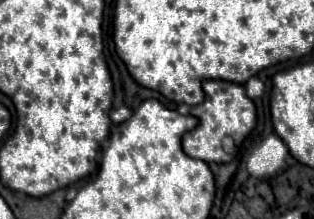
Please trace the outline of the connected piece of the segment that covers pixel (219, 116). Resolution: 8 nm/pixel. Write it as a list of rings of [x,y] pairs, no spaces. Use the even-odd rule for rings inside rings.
[[[203,81],[203,91],[205,91],[205,101],[191,109],[191,115],[199,119],[199,125],[183,135],[183,151],[189,157],[207,163],[229,163],[233,155],[223,149],[223,139],[231,137],[235,141],[235,147],[243,143],[247,133],[255,127],[255,105],[251,99],[247,99],[245,87],[237,83]]]

